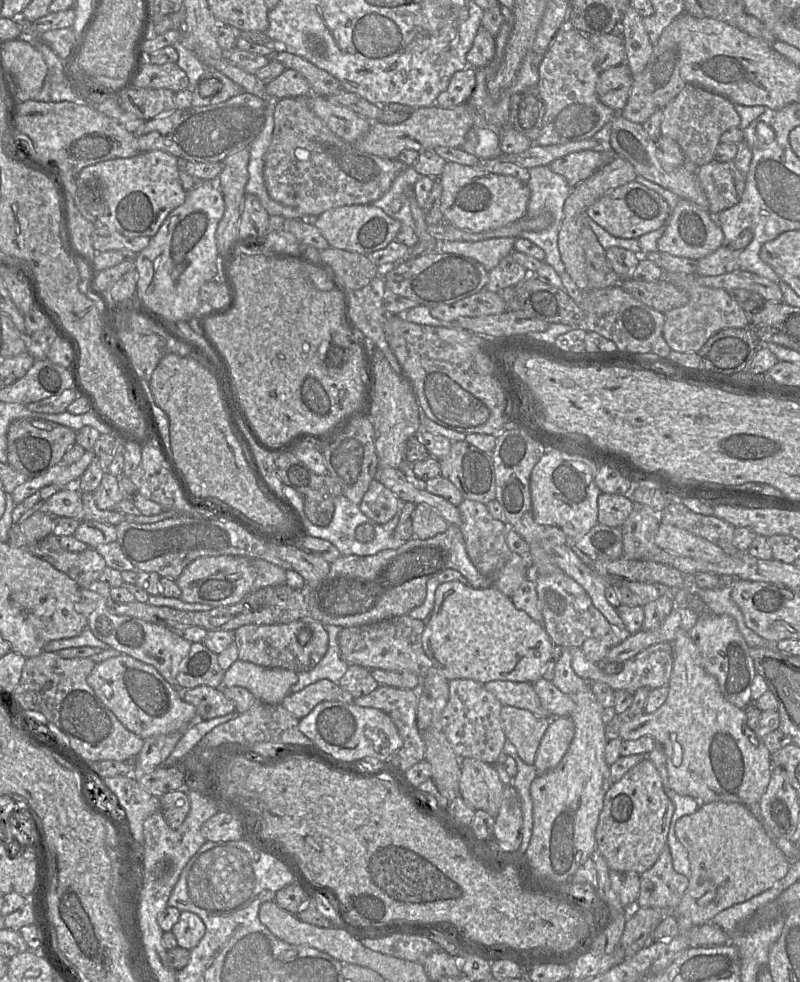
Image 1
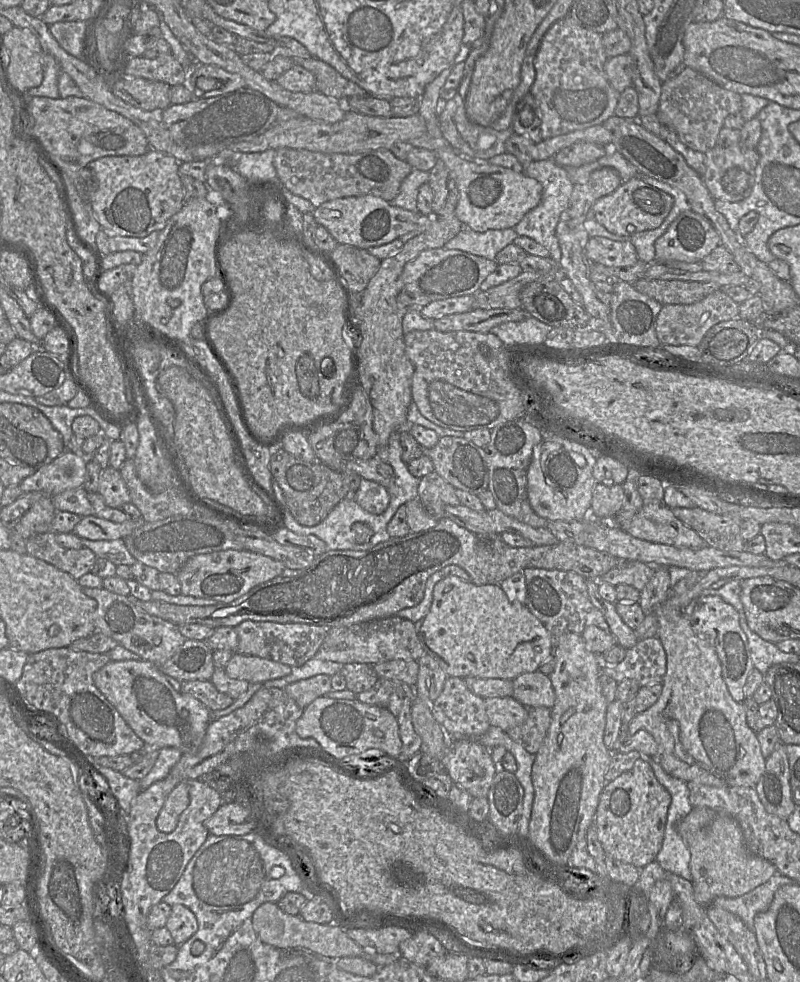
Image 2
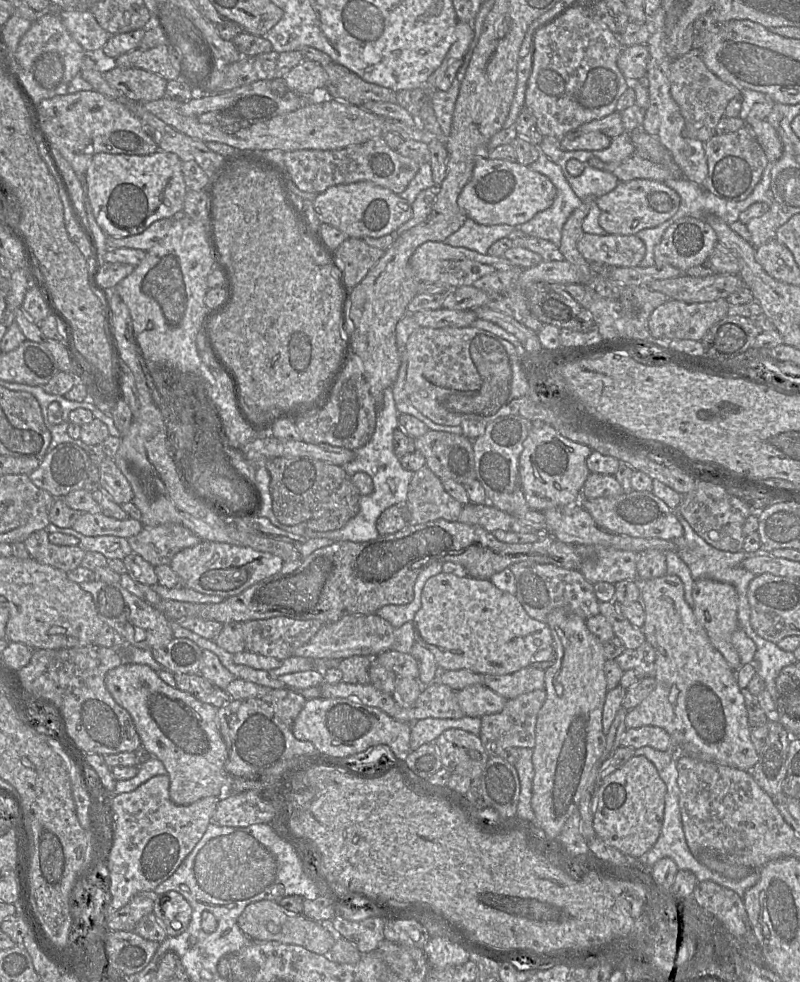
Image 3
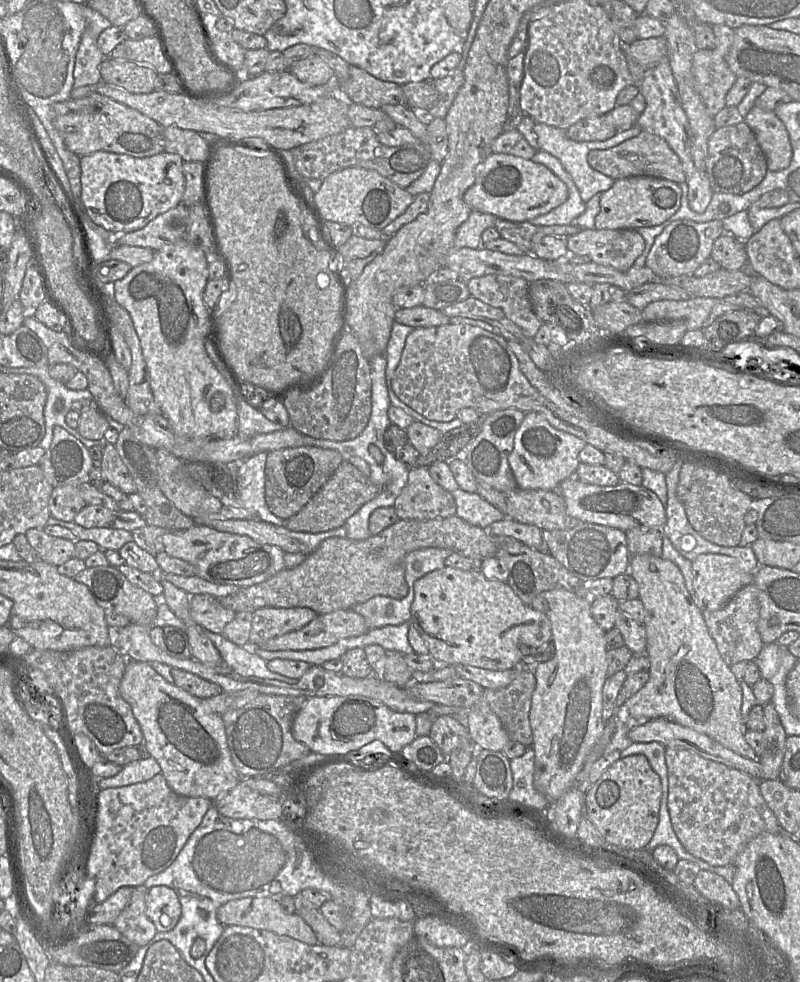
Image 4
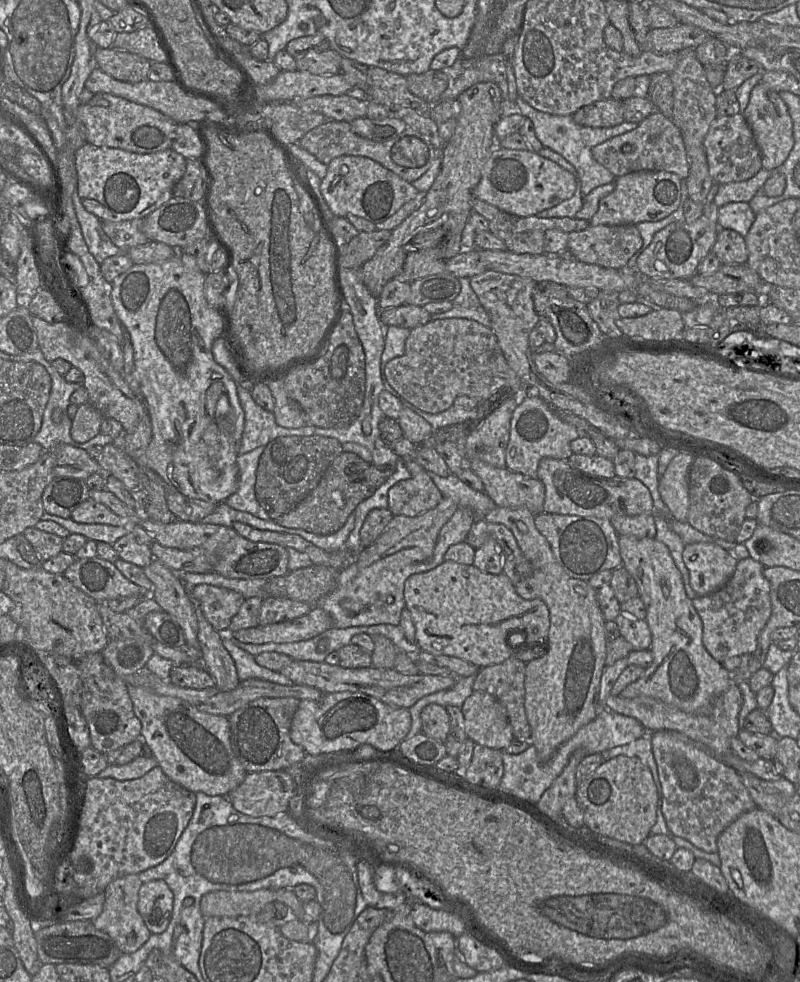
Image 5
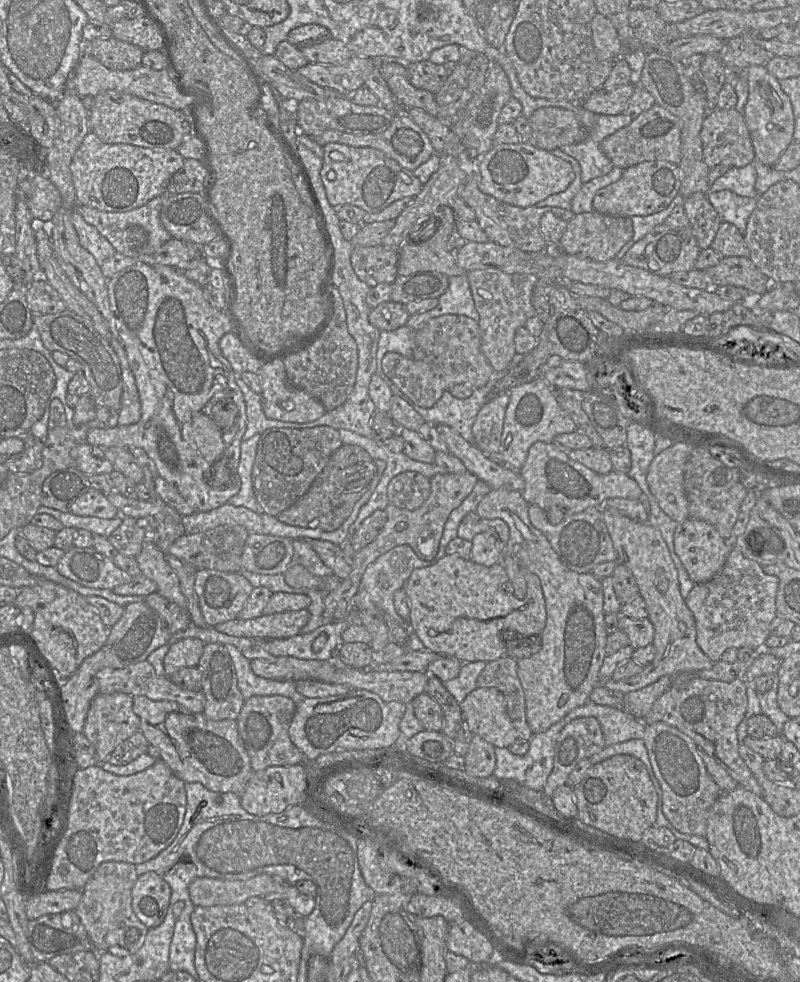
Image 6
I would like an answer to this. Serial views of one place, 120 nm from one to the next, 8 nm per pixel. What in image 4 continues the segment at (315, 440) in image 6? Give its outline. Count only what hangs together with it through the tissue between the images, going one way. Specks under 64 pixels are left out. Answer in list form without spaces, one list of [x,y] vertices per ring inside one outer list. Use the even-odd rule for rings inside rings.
[[[300,446],[268,452],[265,465],[265,500],[270,512],[286,520],[297,514],[333,475],[343,458],[333,449]]]

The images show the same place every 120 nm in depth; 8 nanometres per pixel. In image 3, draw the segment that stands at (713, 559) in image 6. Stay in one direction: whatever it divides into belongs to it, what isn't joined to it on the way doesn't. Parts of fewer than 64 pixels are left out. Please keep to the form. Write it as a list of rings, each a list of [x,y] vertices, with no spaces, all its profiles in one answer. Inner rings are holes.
[[[698,579],[693,584],[694,615],[705,630],[713,646],[723,655],[732,670],[742,666],[740,656],[732,643],[732,635],[739,628],[738,596],[736,589],[729,583],[712,579]]]

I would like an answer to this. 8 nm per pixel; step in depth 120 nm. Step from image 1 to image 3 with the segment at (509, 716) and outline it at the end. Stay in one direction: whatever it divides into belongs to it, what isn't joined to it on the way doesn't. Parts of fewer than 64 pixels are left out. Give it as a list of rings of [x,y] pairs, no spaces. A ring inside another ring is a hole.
[[[481,684],[456,691],[456,697],[465,716],[475,718],[502,711],[507,701],[504,697]]]

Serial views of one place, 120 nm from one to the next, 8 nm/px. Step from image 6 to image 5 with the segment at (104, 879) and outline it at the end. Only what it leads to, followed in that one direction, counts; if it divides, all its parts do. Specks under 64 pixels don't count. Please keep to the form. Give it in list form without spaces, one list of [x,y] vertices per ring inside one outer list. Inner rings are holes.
[[[128,874],[112,881],[104,890],[105,902],[101,914],[92,921],[94,926],[108,934],[123,954],[137,951],[152,934],[138,911],[138,893],[142,885],[137,874]]]

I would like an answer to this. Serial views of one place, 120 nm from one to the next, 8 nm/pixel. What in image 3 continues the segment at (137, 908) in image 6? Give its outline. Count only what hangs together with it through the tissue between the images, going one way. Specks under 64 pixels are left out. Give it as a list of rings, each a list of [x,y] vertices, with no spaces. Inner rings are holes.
[[[176,891],[158,895],[154,902],[153,914],[163,926],[168,936],[178,936],[188,927],[192,908]]]

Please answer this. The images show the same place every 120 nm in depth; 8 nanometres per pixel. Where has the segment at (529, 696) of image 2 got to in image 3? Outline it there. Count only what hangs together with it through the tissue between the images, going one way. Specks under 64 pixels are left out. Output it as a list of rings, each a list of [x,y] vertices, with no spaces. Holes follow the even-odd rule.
[[[526,667],[507,675],[483,675],[482,685],[505,699],[513,699],[533,690],[543,690],[545,688],[544,671]]]

